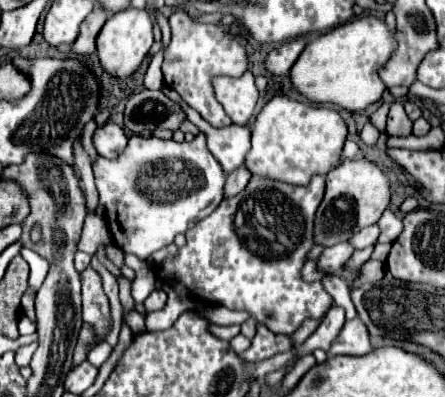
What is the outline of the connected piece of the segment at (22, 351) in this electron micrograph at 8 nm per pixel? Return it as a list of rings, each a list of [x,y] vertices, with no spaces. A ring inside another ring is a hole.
[[[30,343],[26,347],[20,347],[16,351],[16,365],[18,367],[24,367],[24,365],[30,365],[30,359],[32,359],[32,353],[36,351],[36,343]],[[24,359],[24,361],[22,361]]]

